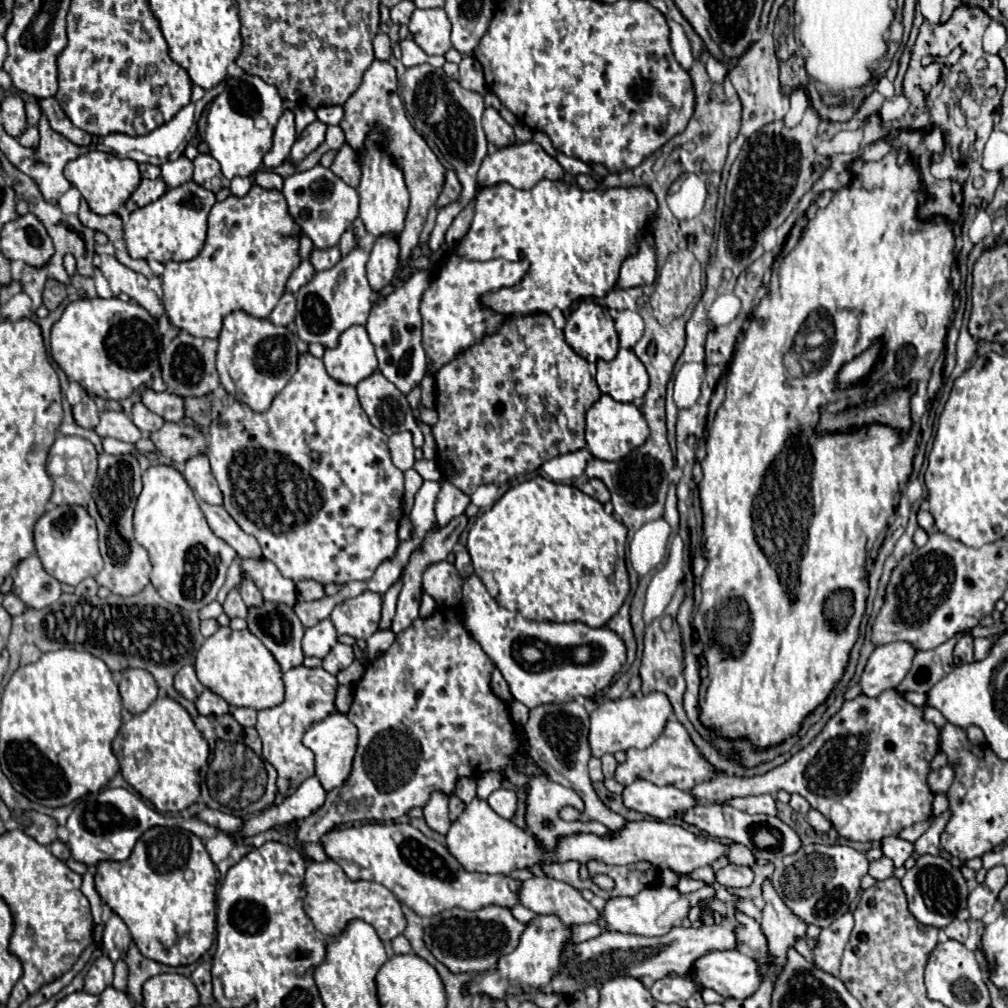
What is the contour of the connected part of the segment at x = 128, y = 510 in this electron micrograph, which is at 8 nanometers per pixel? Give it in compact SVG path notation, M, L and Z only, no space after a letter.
M98 455L98 477L92 491L92 501L88 505L90 515L98 523L100 533L100 553L104 557L104 569L96 575L98 585L108 587L112 593L130 597L140 593L150 583L150 559L144 547L134 541L132 529L132 511L136 507L136 499L142 491L142 469L138 465L136 455Z

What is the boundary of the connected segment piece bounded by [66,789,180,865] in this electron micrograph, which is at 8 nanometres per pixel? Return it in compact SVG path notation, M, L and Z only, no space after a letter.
M102 789L96 795L86 795L80 799L68 817L66 829L70 833L68 847L76 861L86 865L98 865L104 859L124 861L134 849L138 837L154 825L178 825L180 819L164 817L156 809L148 807L142 797L126 789Z

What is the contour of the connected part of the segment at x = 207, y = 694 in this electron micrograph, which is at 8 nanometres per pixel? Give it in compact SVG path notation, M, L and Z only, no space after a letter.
M204 689L204 693L198 697L196 709L200 715L226 715L226 713L230 713L230 705L222 697L214 695L210 689Z

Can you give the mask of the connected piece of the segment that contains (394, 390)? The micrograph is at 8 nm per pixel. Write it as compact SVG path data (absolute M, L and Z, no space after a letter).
M380 371L360 381L356 385L356 391L370 423L386 435L394 435L398 431L412 431L416 427L406 395Z

